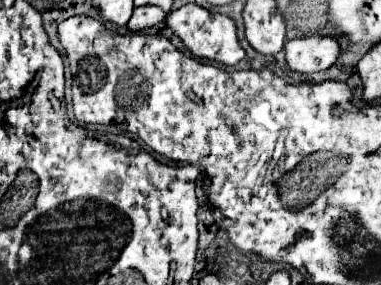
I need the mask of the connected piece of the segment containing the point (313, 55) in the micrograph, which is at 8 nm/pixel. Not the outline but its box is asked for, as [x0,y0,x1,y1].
[286,36,340,74]

